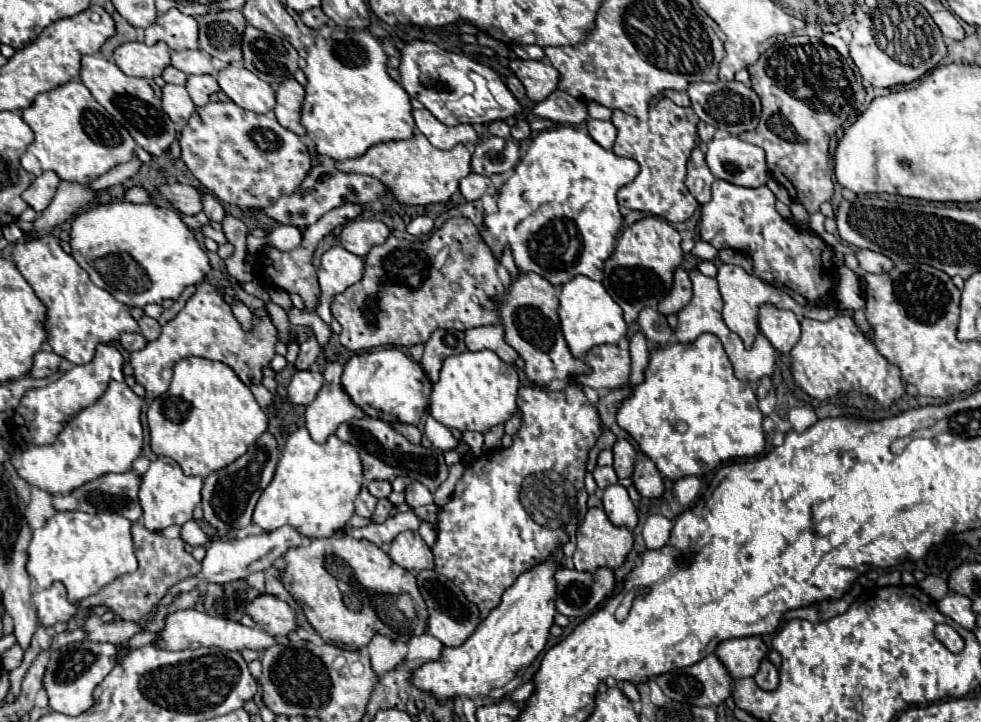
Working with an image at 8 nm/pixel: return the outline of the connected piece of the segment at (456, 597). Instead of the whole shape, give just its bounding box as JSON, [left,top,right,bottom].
[418,570,482,646]

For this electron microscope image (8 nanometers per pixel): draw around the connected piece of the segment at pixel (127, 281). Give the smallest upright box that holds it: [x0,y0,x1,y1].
[70,204,210,308]

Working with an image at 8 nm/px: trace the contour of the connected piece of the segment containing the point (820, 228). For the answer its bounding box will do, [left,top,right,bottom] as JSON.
[809,212,826,236]

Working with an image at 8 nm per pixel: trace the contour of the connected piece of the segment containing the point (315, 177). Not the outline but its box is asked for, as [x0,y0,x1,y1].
[262,164,388,230]

